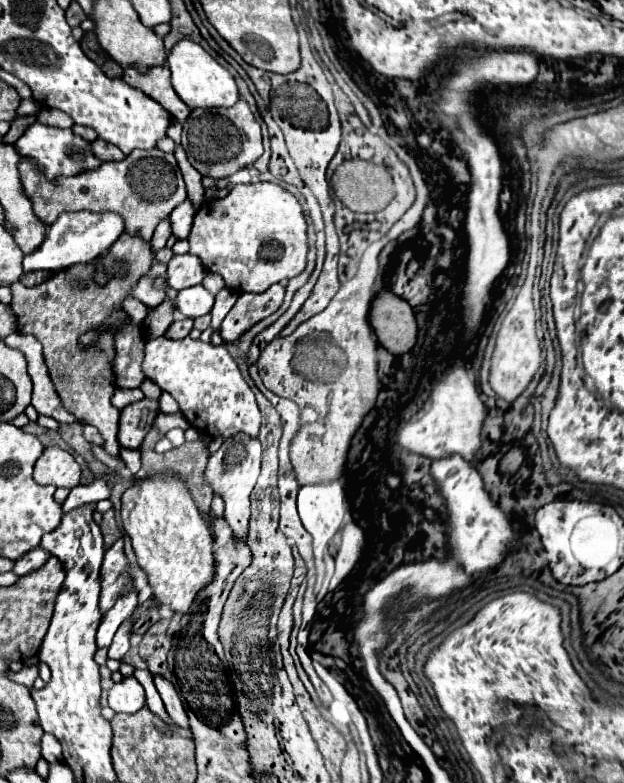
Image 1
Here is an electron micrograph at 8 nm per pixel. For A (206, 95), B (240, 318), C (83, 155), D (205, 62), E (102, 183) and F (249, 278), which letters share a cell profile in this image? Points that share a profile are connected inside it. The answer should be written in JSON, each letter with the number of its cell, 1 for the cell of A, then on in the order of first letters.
{"A":1,"B":2,"C":3,"D":1,"E":4,"F":5}

